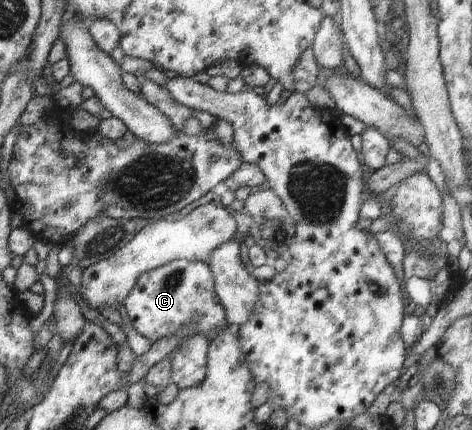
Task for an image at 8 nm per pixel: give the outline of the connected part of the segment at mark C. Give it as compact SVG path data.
M177 259L174 261L171 261L170 263L164 264L163 266L160 266L159 268L150 270L149 272L144 272L138 279L137 284L130 290L129 294L126 296L126 299L123 302L127 314L135 328L135 330L141 334L141 336L145 336L147 340L151 340L152 344L154 342L157 342L160 338L163 338L164 336L169 336L170 334L173 334L179 326L183 326L183 324L189 324L190 326L190 333L189 336L185 336L182 338L179 342L179 345L177 346L178 349L180 347L180 344L187 338L190 337L191 334L199 334L203 333L206 336L206 339L209 339L210 342L215 338L215 335L218 334L219 331L222 331L225 327L230 327L227 319L226 319L226 312L224 311L223 306L221 306L221 303L219 302L219 297L215 294L214 291L214 276L211 272L211 269L209 268L209 265L205 261L195 261L191 262L185 259Z

